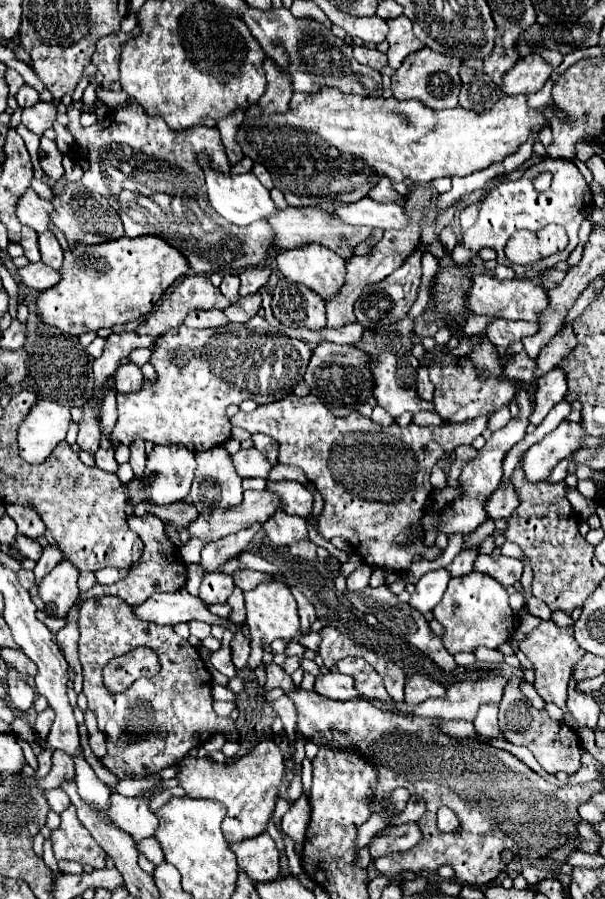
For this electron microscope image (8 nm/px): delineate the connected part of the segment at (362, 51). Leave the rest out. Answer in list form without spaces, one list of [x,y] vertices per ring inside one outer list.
[[[355,45],[353,47],[353,57],[359,63],[363,63],[363,65],[367,65],[371,69],[377,69],[377,71],[388,65],[387,55],[377,51],[377,49],[367,49],[367,47],[357,47]]]

